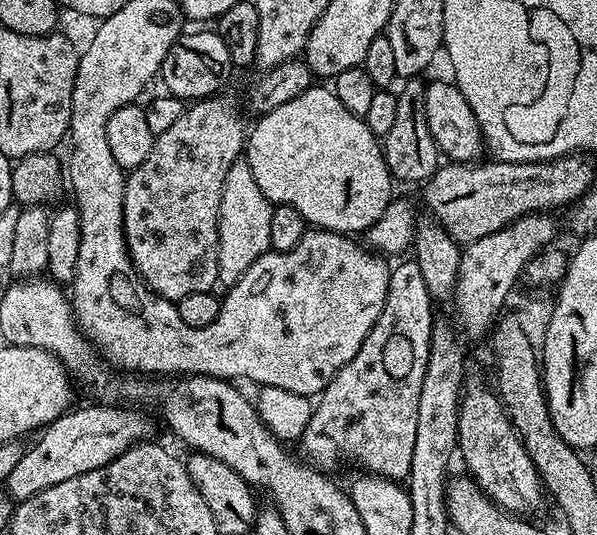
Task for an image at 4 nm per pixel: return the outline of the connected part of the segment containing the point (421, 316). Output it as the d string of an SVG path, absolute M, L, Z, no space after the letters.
M413 262L407 264L395 264L391 270L389 278L389 290L385 298L385 306L381 310L381 314L377 318L377 322L373 326L373 330L369 330L369 334L364 338L361 350L357 350L357 354L353 358L353 362L349 362L336 374L329 383L327 388L314 401L311 409L311 417L309 424L305 426L303 435L297 441L298 455L302 457L306 463L312 468L320 470L331 470L338 460L356 460L359 464L364 464L368 473L385 476L389 480L403 482L411 475L411 463L413 462L413 441L417 439L417 402L421 402L421 384L425 382L425 368L429 362L429 350L431 349L431 331L437 319L437 313L433 309L433 301L429 290L425 286L425 277L421 275L421 266L417 266Z

